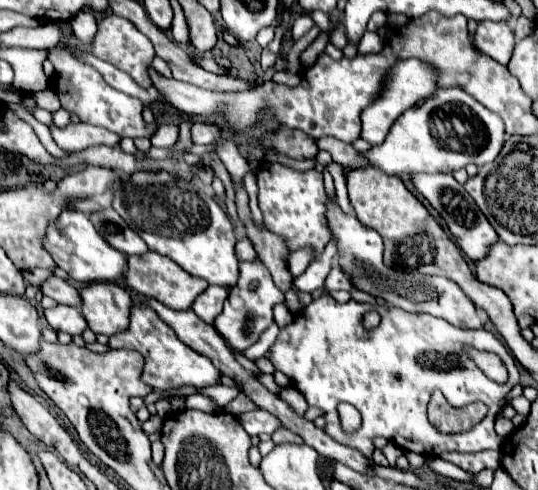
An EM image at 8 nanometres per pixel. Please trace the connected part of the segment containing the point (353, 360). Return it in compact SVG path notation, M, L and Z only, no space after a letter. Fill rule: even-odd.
M321 296L303 308L291 324L281 328L273 348L269 350L271 364L275 370L283 372L293 380L293 386L305 396L309 406L323 410L325 432L335 436L341 444L351 444L359 448L363 456L373 456L373 438L383 436L399 448L433 454L441 452L481 452L481 450L501 450L503 438L493 430L497 410L503 406L509 390L519 384L519 372L511 352L485 328L465 330L455 328L449 322L427 316L409 314L399 308L381 308L379 304L361 304L349 300L345 304L333 300L331 296ZM377 310L381 322L377 328L367 330L363 326L363 316ZM463 344L473 344L479 350L489 350L501 356L509 368L509 380L497 384L489 380L463 352ZM433 366L449 366L437 370ZM397 374L401 378L397 378ZM433 390L441 390L451 406L467 406L469 402L487 404L487 416L475 424L471 430L457 434L439 432L427 418L427 404ZM333 402L353 404L361 416L363 424L357 432L345 434L339 430L339 416Z

